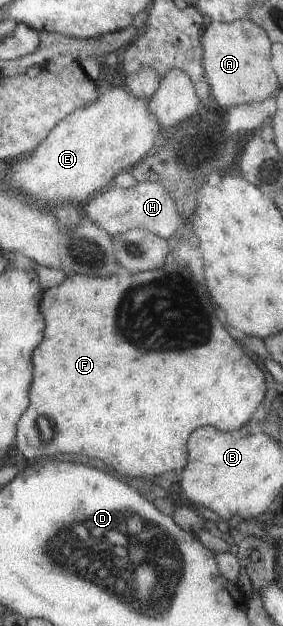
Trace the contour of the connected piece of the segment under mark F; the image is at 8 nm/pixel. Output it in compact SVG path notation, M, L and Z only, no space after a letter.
M169 252L167 265L163 265L158 270L138 274L123 271L108 278L73 273L73 275L67 275L58 286L45 291L40 310L46 321L46 336L35 350L35 381L31 385L31 409L23 415L23 421L18 421L16 447L19 449L19 455L25 457L27 461L35 461L39 457L57 457L63 453L81 455L89 459L101 459L123 475L152 479L167 471L179 471L186 468L188 464L187 441L199 428L213 426L222 432L241 434L243 427L245 429L251 427L251 417L259 409L259 405L262 405L265 393L267 393L265 373L241 349L241 345L227 333L227 329L219 321L219 309L215 307L215 303L207 303L211 297L209 293L205 293L205 285L207 285L205 281L195 281L191 269L181 267L175 261L173 252Z

